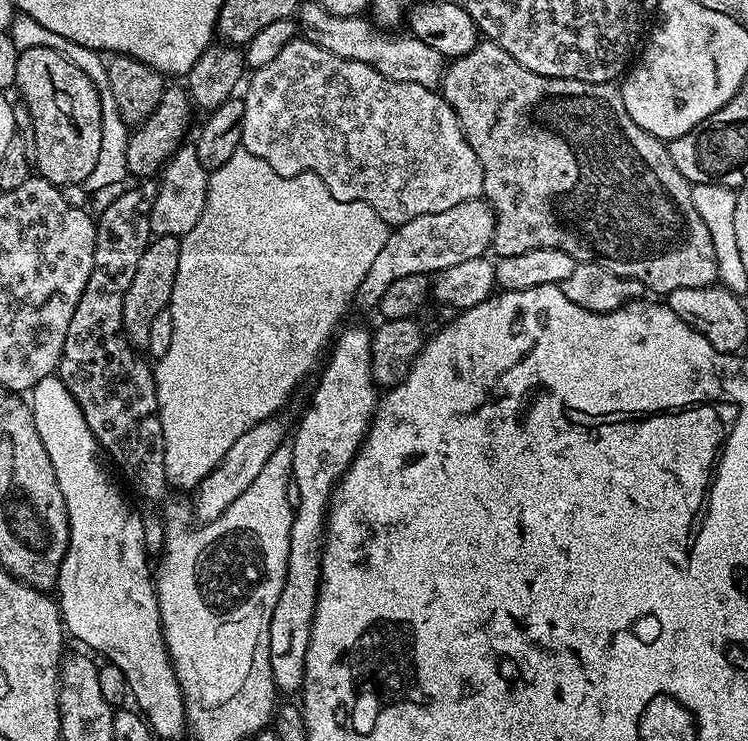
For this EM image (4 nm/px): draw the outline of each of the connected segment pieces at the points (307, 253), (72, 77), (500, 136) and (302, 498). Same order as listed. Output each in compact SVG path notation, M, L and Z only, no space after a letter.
M243 150L230 154L223 166L211 169L202 218L194 222L194 230L186 233L180 242L178 274L174 278L174 290L166 309L174 322L170 350L159 356L154 364L158 394L156 410L162 422L166 474L173 489L195 489L200 480L206 478L222 462L223 456L239 437L256 423L273 419L278 413L276 411L291 398L292 391L311 374L320 351L322 356L329 347L330 339L337 331L336 323L343 318L344 311L352 308L355 291L358 290L358 286L362 286L366 273L374 263L374 260L368 260L368 236L376 236L376 232L368 228L368 216L356 216L356 212L352 212L352 208L360 208L361 205L362 202L342 202L334 198L334 194L330 194L322 178L318 178L313 172L303 172L297 176L279 176L269 164L262 162L262 158Z
M25 48L18 58L18 74L16 75L15 91L20 91L19 99L30 110L30 116L34 124L35 145L37 146L37 156L34 159L34 168L39 175L52 184L63 186L66 184L83 184L86 178L90 178L90 170L94 170L94 162L98 162L98 150L102 150L102 114L100 113L100 93L101 89L96 87L95 82L74 62L70 62L58 50L49 48Z
M481 42L474 50L470 50L470 54L455 57L445 67L442 95L454 110L464 137L470 142L474 154L478 154L478 162L484 171L483 199L491 204L496 216L491 251L496 252L497 257L526 254L526 250L534 250L536 247L566 250L566 254L577 258L587 257L584 255L589 252L593 261L607 266L614 274L642 282L649 293L667 294L683 288L710 288L717 283L718 262L714 244L710 242L710 230L706 230L706 222L702 222L702 218L698 218L698 210L694 210L692 185L678 170L678 166L674 166L674 158L670 158L668 153L668 144L642 130L642 126L638 126L638 122L634 122L634 118L626 114L626 102L622 102L622 94L615 83L591 84L570 78L534 74L534 70L526 70L522 62L506 54L502 46Z
M348 328L342 332L335 337L327 353L328 365L296 428L296 437L290 440L294 511L288 573L281 583L279 596L271 605L272 618L268 631L270 670L281 693L296 694L303 689L306 650L310 646L312 619L320 593L320 554L328 522L328 505L332 502L337 483L364 443L364 435L368 433L368 425L372 423L378 403L378 385L372 376L372 332L364 328Z

